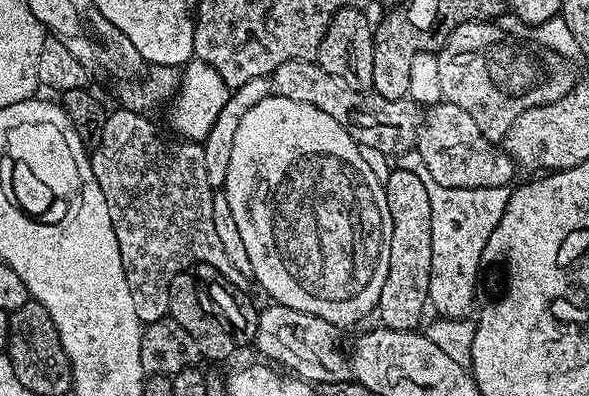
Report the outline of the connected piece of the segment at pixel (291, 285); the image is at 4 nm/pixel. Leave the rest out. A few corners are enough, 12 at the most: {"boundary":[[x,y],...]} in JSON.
{"boundary":[[274,93],[221,193],[268,300],[346,329],[389,273],[387,189]]}

